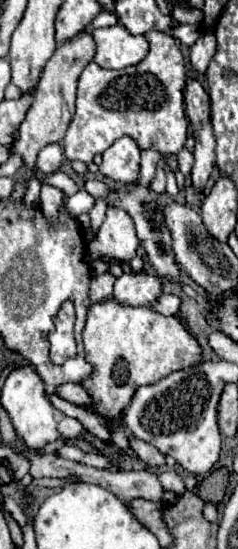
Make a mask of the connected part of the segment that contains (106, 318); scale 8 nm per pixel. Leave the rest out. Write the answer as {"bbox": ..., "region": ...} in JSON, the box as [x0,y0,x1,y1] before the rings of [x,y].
{"bbox":[82,297,202,419],"region":[[[108,297],[102,303],[94,303],[88,309],[88,321],[86,321],[82,339],[84,339],[86,361],[94,365],[94,373],[84,381],[84,389],[94,399],[94,411],[106,415],[108,419],[118,417],[128,407],[128,403],[132,401],[132,395],[136,393],[140,385],[156,383],[174,371],[198,365],[202,355],[202,349],[198,341],[194,339],[194,335],[190,335],[176,317],[160,315],[150,307],[128,307],[116,301],[114,297]]]}

